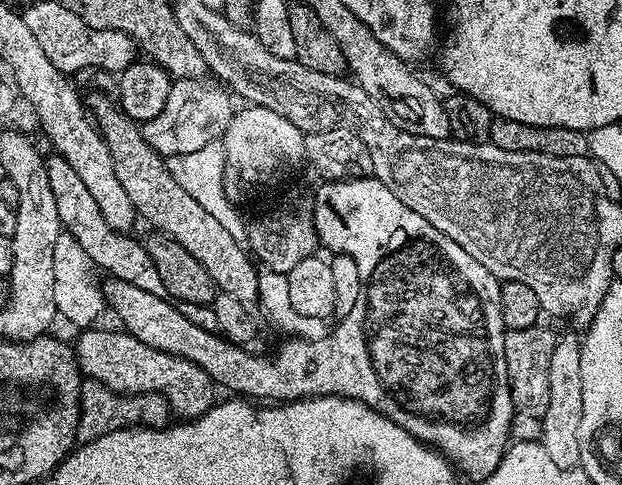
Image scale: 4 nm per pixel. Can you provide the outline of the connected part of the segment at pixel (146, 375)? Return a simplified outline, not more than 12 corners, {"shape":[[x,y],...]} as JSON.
{"shape":[[124,330],[75,340],[82,377],[112,392],[160,392],[194,420],[215,385],[187,358]]}

